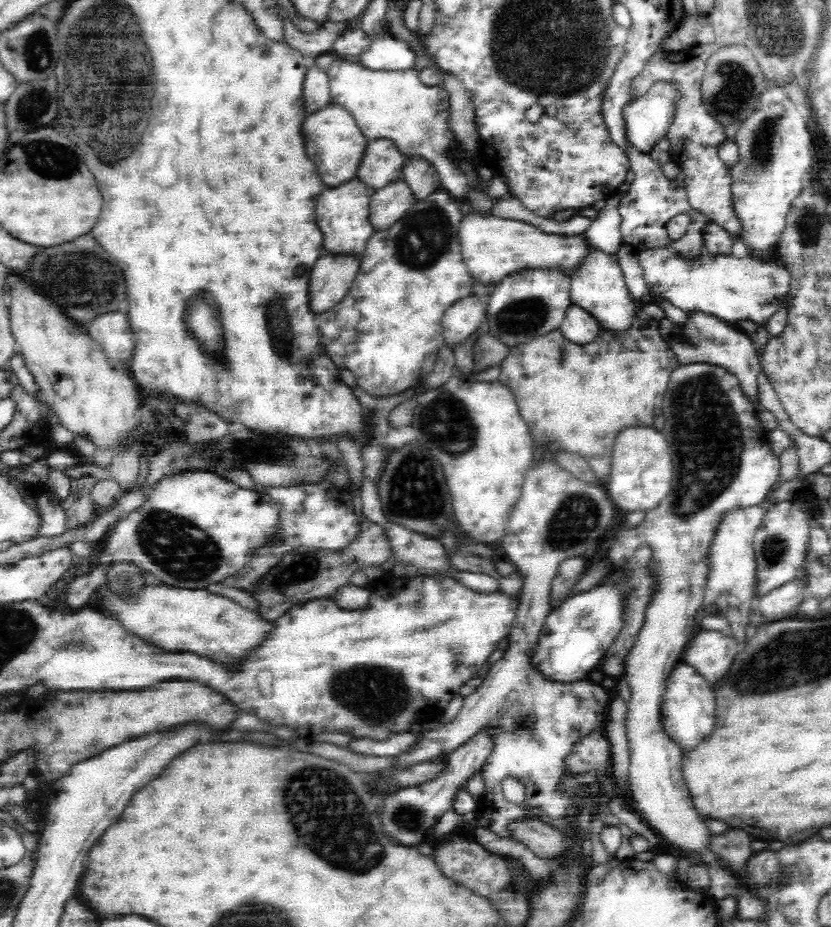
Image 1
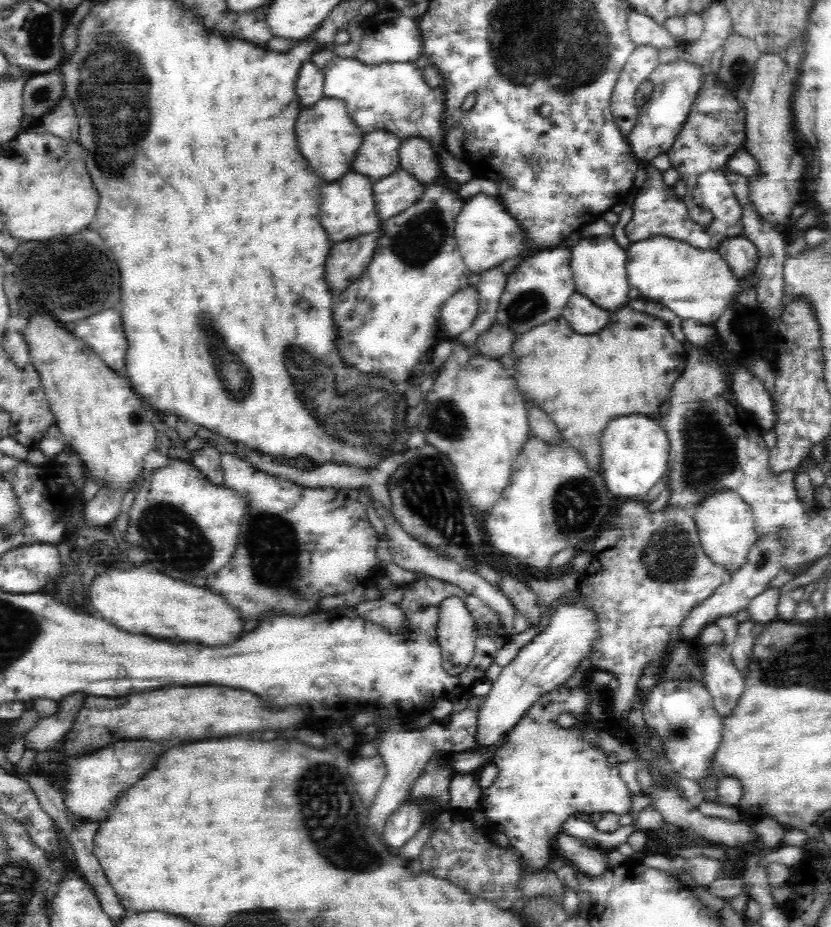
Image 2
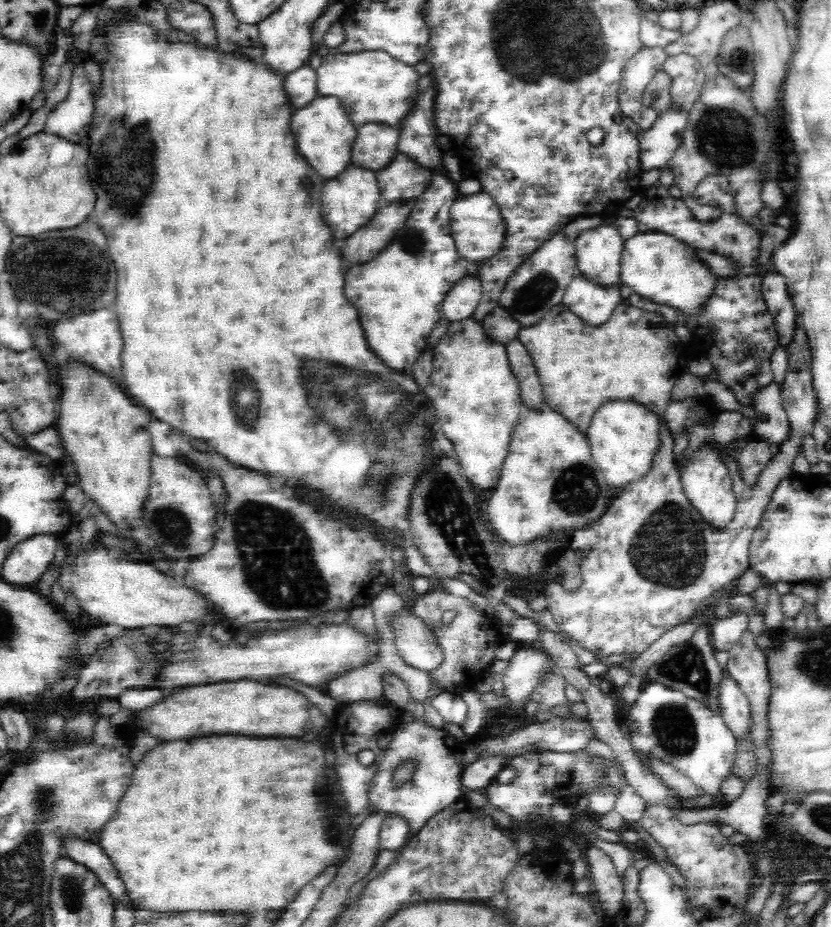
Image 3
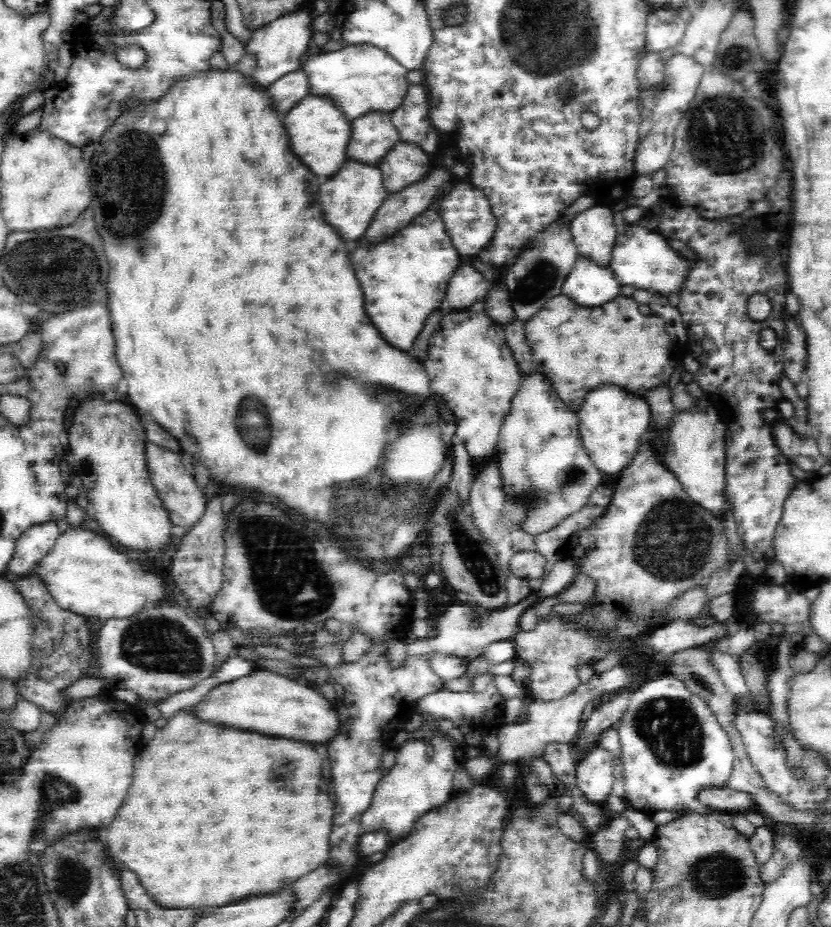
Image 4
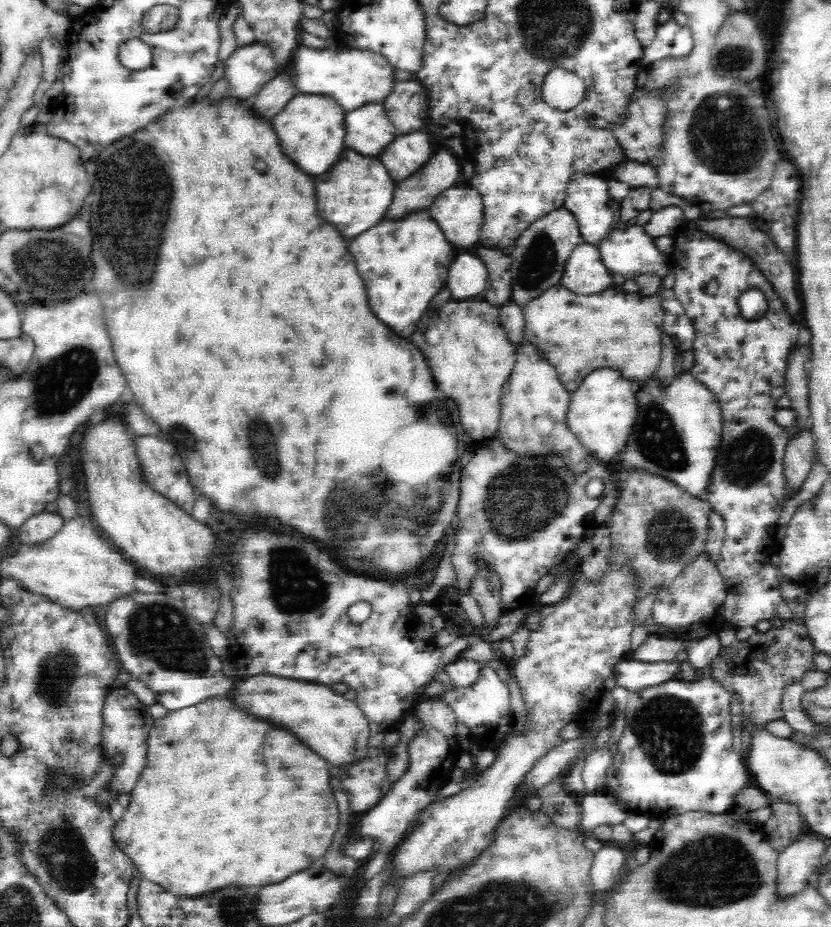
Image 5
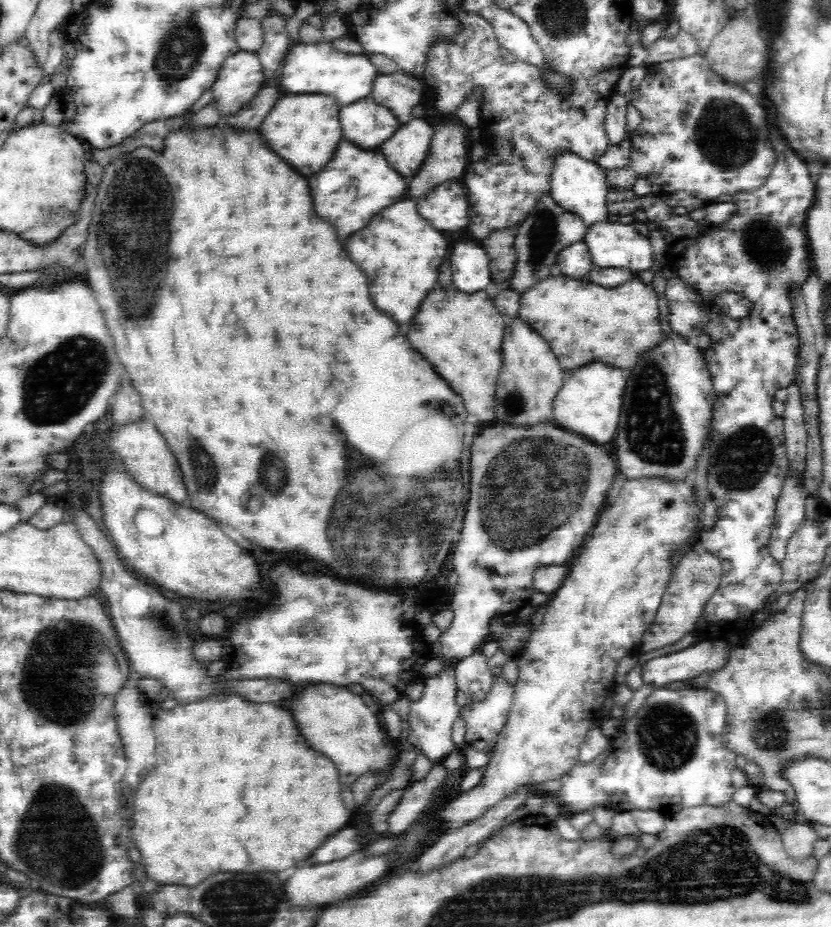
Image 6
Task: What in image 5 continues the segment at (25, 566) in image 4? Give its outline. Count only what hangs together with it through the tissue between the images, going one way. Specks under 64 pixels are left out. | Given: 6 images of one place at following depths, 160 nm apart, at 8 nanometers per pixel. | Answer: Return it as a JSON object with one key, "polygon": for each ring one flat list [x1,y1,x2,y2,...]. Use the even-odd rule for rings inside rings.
{"polygon":[[41,512,31,516,17,530,16,542,23,542,25,545,37,545,50,540,63,525,62,517,57,514]]}

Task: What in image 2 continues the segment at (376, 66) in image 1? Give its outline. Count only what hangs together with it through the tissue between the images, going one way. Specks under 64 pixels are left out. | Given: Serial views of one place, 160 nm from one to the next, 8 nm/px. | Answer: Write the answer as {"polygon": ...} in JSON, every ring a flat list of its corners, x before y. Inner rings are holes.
{"polygon":[[383,2,379,12,376,12,373,17,367,16,362,28,363,39,355,58,363,61,365,65,413,63,423,54,422,37,417,19,401,15,397,9]]}

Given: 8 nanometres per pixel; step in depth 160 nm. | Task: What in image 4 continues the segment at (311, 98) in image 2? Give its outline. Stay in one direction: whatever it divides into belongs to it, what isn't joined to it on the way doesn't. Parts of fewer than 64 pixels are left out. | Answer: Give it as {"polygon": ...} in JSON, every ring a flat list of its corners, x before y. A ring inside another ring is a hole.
{"polygon":[[303,68,290,72,273,82,268,88,269,98,278,112,292,110,304,96,309,94,308,75]]}

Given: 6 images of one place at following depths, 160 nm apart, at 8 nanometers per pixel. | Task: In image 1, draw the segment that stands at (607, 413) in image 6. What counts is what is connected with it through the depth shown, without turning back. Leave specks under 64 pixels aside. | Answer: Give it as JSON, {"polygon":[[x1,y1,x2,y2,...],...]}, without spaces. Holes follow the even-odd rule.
{"polygon":[[629,426,619,433,613,445,611,471,605,482,607,496,622,512,640,510,646,514,669,493,673,477,672,454,662,432,653,427]]}

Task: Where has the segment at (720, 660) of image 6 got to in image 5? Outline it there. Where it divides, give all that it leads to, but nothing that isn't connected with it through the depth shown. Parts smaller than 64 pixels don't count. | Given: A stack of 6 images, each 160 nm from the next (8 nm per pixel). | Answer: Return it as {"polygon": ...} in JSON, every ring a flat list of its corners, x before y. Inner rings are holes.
{"polygon":[[634,658,622,660,612,670,615,684,634,693,648,686,656,686,664,680,677,678,680,672,678,661,645,663]]}

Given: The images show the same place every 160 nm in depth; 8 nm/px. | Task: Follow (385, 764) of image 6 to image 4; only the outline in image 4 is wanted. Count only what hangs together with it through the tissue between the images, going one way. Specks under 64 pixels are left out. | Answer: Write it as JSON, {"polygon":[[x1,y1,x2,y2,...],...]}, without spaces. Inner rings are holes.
{"polygon":[[256,672,215,686,198,704,188,706,188,709,196,717,200,716,200,721,212,720,212,724,228,724,248,732,264,732,268,736,284,736,298,742,320,742,326,746,339,730,339,713,334,705,312,687,278,674]]}

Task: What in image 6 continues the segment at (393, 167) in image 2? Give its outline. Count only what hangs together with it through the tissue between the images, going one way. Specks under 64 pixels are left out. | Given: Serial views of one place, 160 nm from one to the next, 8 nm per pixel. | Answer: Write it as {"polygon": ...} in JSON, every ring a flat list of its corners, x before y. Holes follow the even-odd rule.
{"polygon":[[370,96,340,110,340,124,347,141,360,144,360,148,378,148,400,129,392,111,376,104]]}

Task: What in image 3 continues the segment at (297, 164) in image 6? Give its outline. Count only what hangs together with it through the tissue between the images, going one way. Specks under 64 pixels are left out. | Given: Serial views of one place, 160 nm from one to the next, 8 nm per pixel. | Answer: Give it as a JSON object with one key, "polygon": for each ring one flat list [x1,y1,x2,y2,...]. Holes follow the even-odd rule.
{"polygon":[[338,97,316,98,308,106,300,108,292,116,292,134,296,138,298,152,322,178,336,178,351,164,350,154,356,140,356,126,346,116]]}

